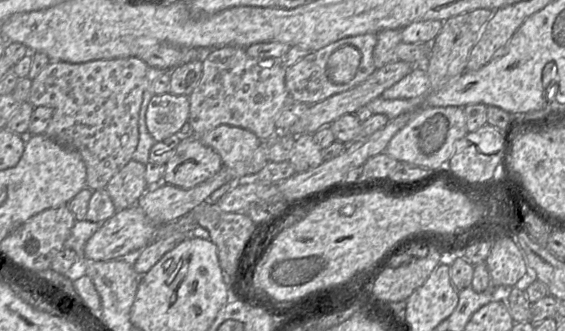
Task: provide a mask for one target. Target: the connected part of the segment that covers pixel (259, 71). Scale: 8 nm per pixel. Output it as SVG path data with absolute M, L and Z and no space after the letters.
M224 46L212 50L203 61L201 80L188 96L190 109L187 122L194 135L202 136L220 125L229 125L249 130L261 141L272 139L277 133L276 116L289 101L285 86L286 69L280 64L280 59L256 60L250 58L243 47Z

